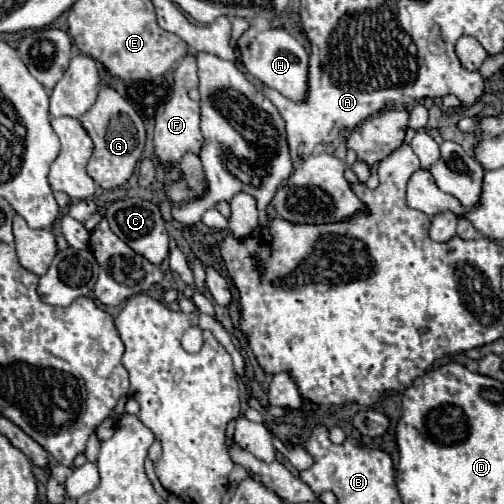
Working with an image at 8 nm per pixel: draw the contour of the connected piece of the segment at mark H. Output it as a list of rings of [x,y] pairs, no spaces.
[[[249,28],[239,38],[239,48],[243,54],[243,66],[255,78],[259,78],[265,86],[281,92],[285,98],[293,102],[303,102],[307,98],[307,70],[309,70],[309,54],[303,44],[285,30],[257,30]]]

